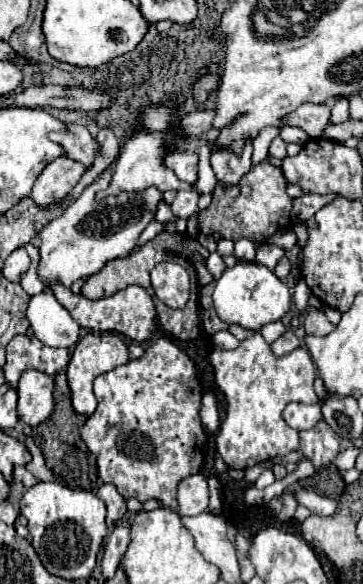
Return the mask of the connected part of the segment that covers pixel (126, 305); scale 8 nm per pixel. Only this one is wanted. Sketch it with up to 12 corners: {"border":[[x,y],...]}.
{"border":[[54,284],[82,328],[146,342],[156,308],[142,286],[88,300]]}

